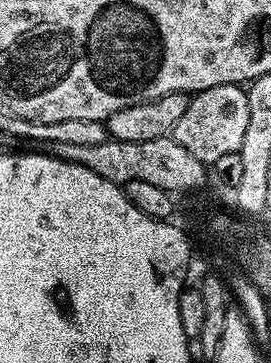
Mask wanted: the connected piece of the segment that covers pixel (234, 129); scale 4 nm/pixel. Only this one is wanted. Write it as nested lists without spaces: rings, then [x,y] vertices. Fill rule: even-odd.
[[[221,84],[217,88],[205,88],[190,95],[191,103],[185,108],[181,120],[177,120],[173,136],[181,148],[193,152],[197,160],[213,164],[221,156],[239,153],[241,140],[249,125],[249,100],[242,85]]]

